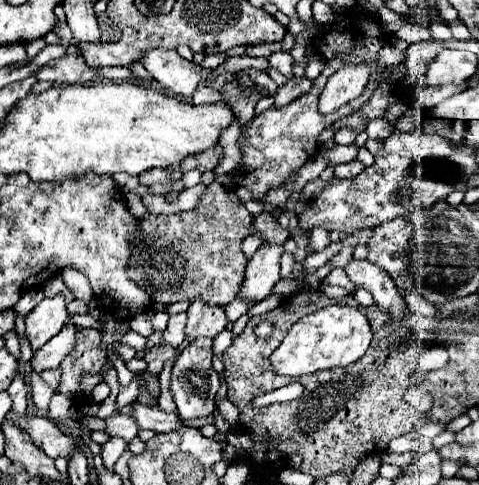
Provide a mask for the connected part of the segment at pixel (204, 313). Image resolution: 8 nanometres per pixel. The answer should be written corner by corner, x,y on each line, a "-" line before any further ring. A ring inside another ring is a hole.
194,301
188,309
186,339
192,343
198,337
216,337
226,327
226,313
222,307
208,307
202,301

